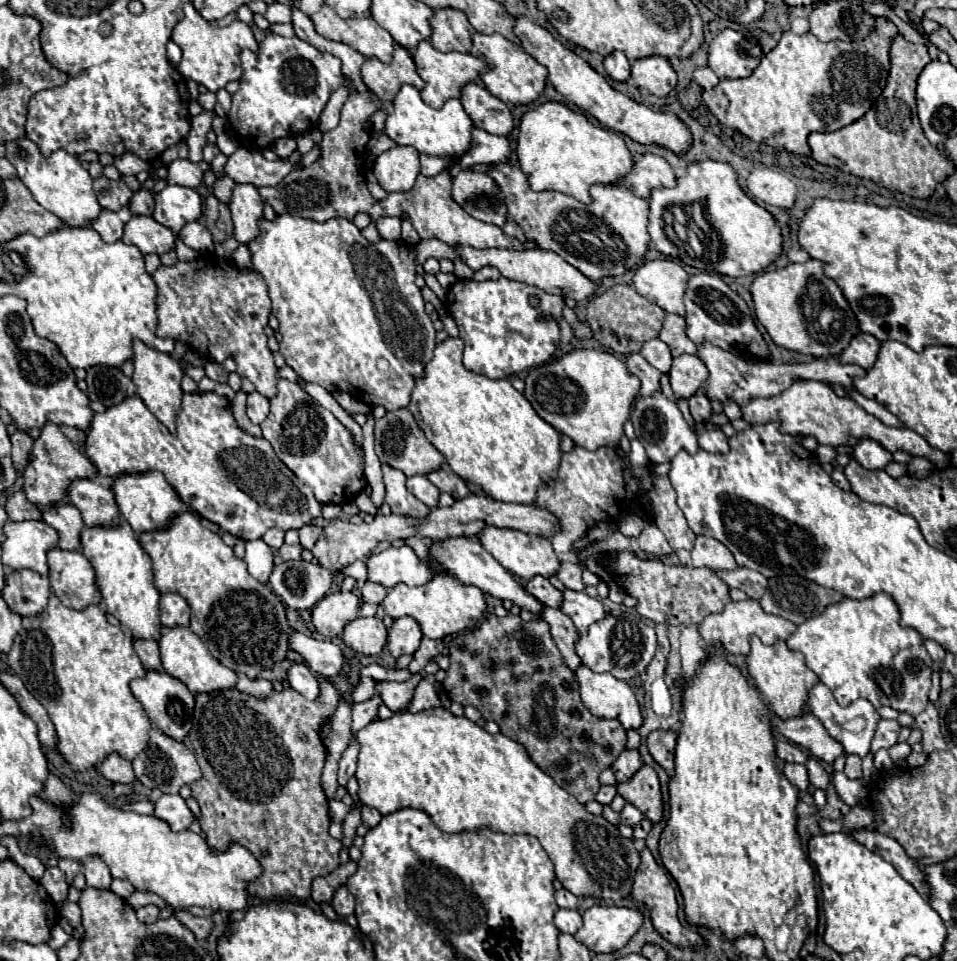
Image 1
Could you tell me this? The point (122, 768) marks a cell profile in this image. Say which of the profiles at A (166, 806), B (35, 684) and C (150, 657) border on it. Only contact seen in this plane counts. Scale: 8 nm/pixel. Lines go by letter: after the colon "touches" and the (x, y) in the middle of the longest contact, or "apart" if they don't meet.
A: apart
B: touches (118, 755)
C: apart

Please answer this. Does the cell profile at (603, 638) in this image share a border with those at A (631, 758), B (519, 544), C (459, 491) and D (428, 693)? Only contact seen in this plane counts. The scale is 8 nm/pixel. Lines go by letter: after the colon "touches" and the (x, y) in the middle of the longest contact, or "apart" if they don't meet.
A: apart
B: apart
C: apart
D: apart

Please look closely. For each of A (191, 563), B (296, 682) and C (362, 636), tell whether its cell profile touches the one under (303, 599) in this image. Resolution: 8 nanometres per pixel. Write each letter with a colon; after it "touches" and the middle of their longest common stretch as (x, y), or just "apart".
A: touches (277, 595)
B: apart
C: apart

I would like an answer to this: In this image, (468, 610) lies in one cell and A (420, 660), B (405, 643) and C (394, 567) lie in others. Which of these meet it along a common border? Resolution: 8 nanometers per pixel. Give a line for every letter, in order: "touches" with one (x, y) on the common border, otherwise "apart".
A: touches (432, 638)
B: touches (415, 620)
C: touches (413, 585)

